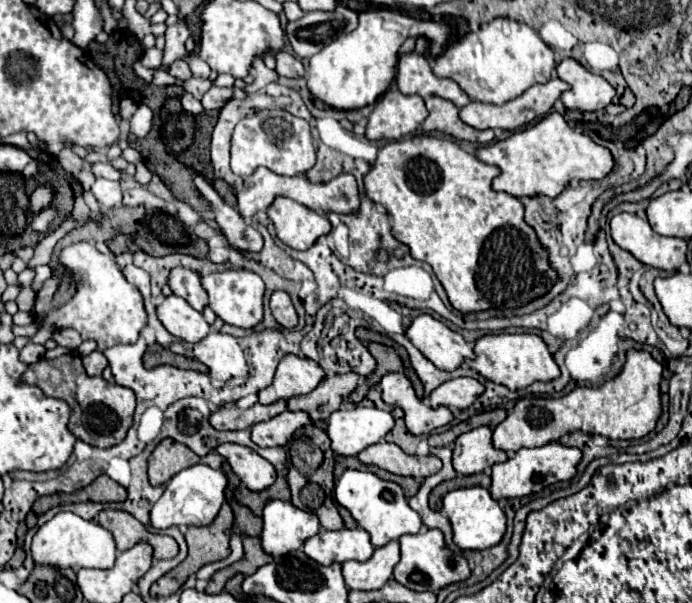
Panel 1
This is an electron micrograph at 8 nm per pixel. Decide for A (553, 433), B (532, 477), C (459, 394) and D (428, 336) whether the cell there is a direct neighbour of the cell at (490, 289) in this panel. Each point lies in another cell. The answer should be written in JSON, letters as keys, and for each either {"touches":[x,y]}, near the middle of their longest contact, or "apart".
{"A":"apart","B":"apart","C":"apart","D":"apart"}

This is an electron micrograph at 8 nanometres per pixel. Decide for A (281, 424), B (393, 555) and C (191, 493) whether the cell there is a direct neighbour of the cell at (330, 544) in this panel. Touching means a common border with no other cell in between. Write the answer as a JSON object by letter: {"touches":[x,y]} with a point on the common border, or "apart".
{"A":"apart","B":{"touches":[359,561]},"C":"apart"}

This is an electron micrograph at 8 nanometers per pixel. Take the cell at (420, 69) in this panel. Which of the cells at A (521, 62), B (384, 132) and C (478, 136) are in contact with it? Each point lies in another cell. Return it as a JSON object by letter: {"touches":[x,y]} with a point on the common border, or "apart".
{"A":{"touches":[450,78]},"B":{"touches":[406,93]},"C":{"touches":[445,99]}}

